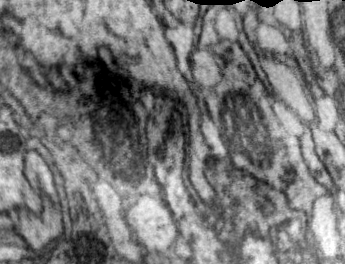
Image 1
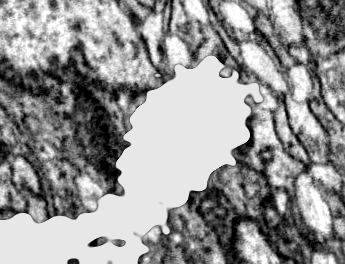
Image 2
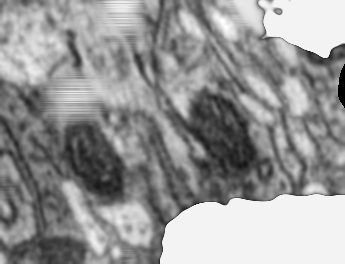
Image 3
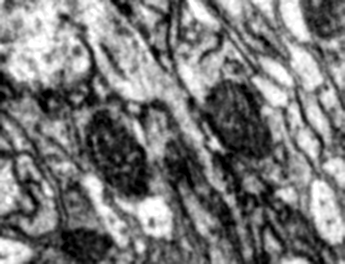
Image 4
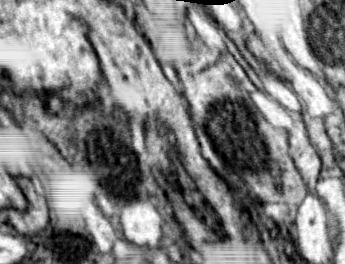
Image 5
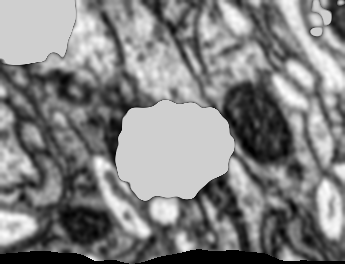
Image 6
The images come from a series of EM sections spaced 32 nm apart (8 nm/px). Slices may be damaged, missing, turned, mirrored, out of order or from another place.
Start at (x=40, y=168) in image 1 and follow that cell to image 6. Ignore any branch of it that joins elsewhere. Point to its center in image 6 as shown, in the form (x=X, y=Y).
(x=31, y=138)

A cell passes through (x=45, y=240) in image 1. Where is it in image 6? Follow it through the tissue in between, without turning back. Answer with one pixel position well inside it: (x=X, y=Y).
(x=48, y=194)

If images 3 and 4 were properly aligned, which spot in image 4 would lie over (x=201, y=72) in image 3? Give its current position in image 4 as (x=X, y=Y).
(x=214, y=55)

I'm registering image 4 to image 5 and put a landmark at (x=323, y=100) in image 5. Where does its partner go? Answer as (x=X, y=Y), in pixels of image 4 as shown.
(x=317, y=74)

